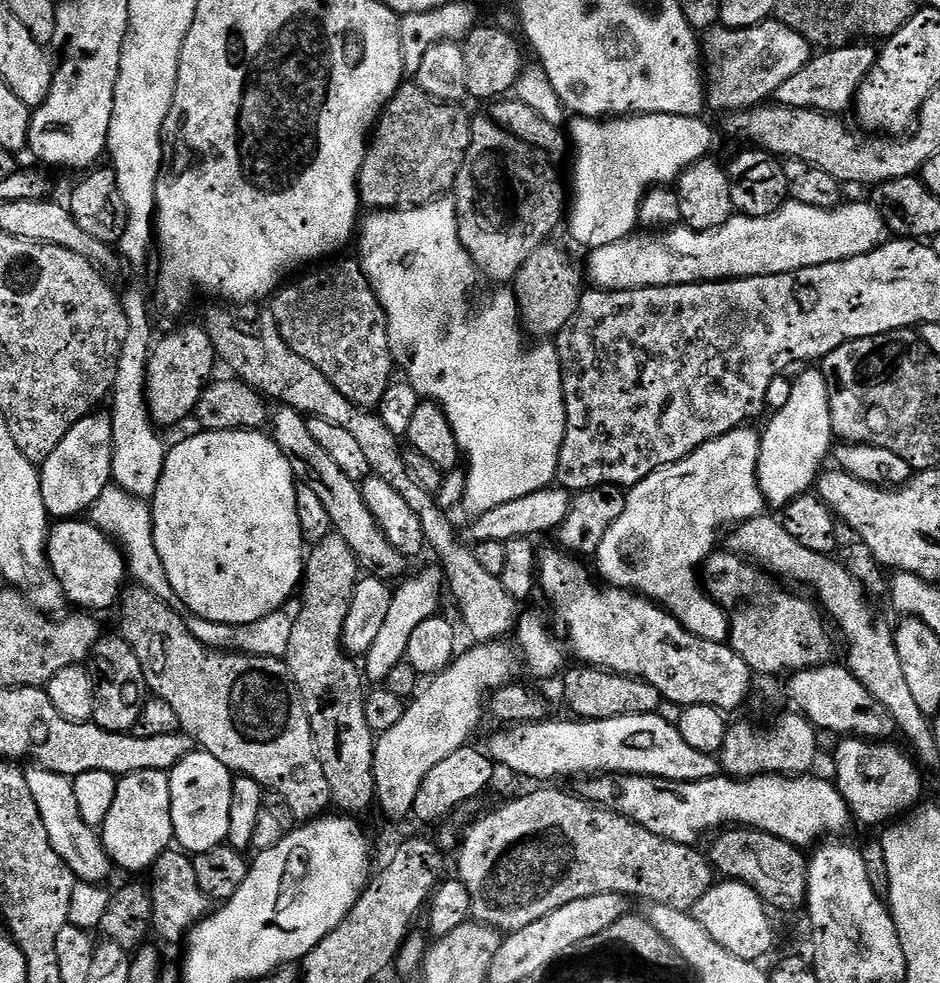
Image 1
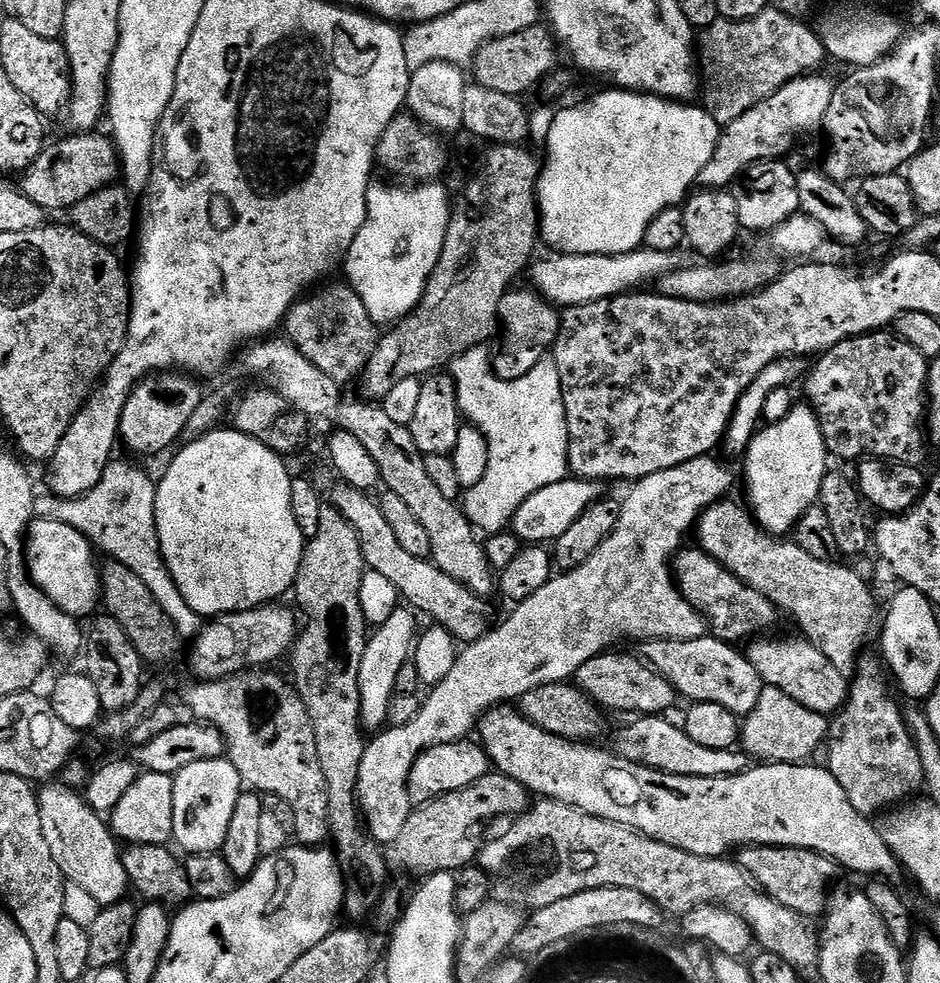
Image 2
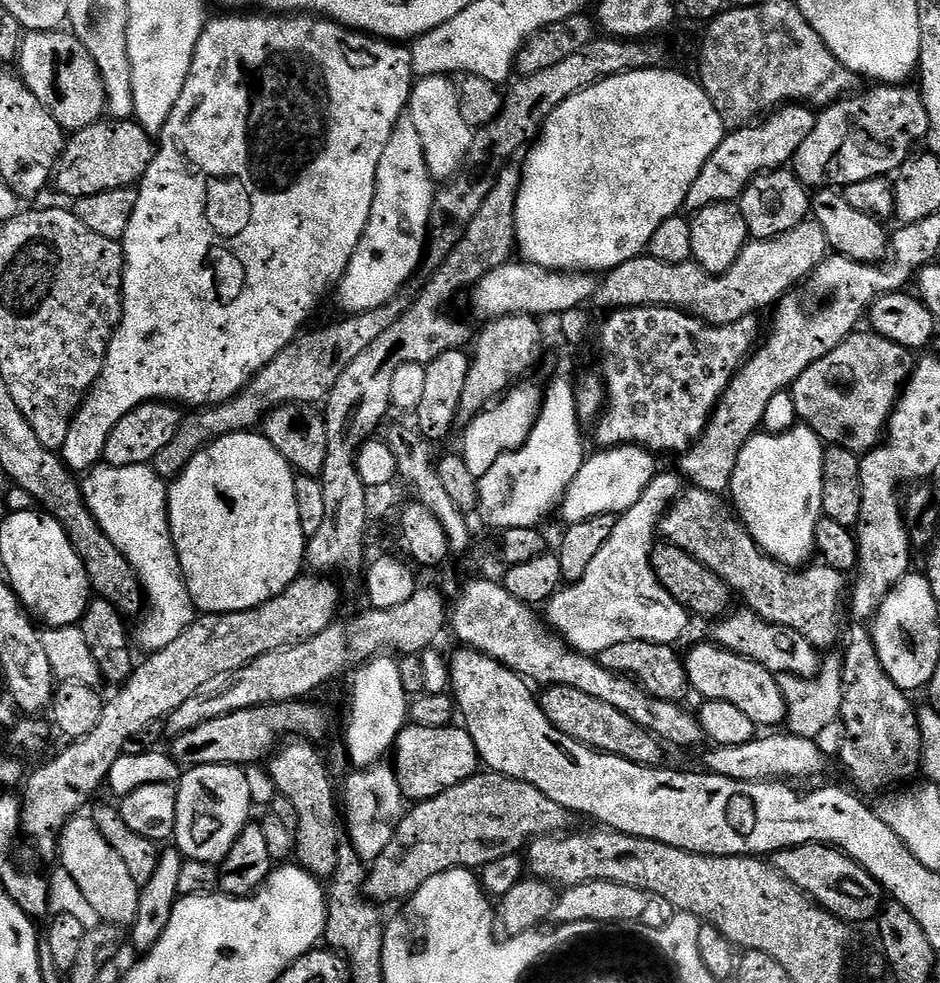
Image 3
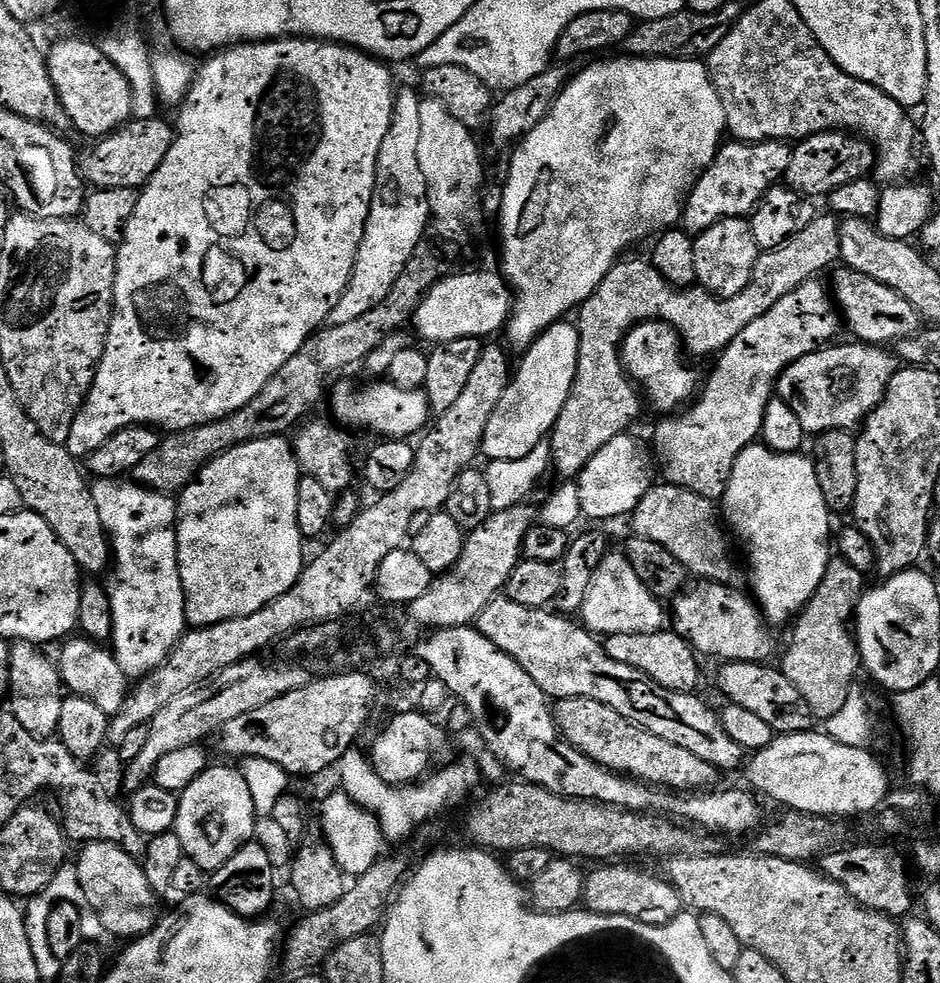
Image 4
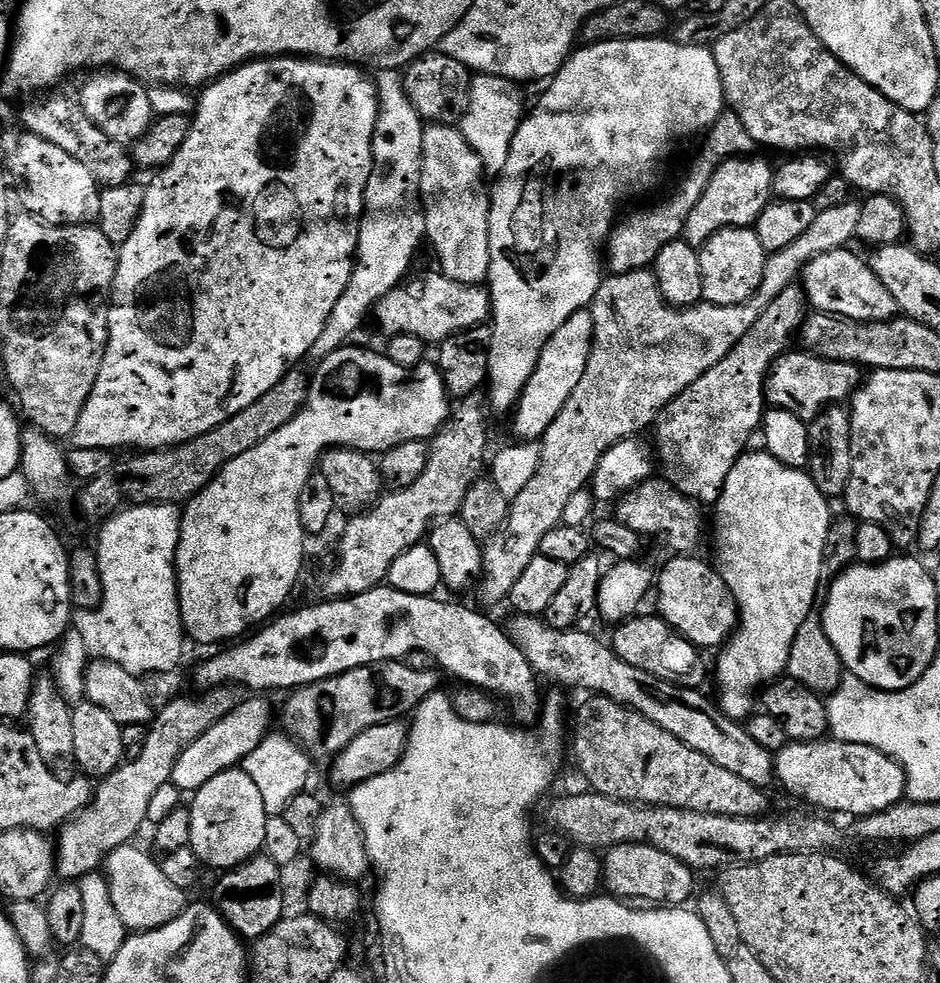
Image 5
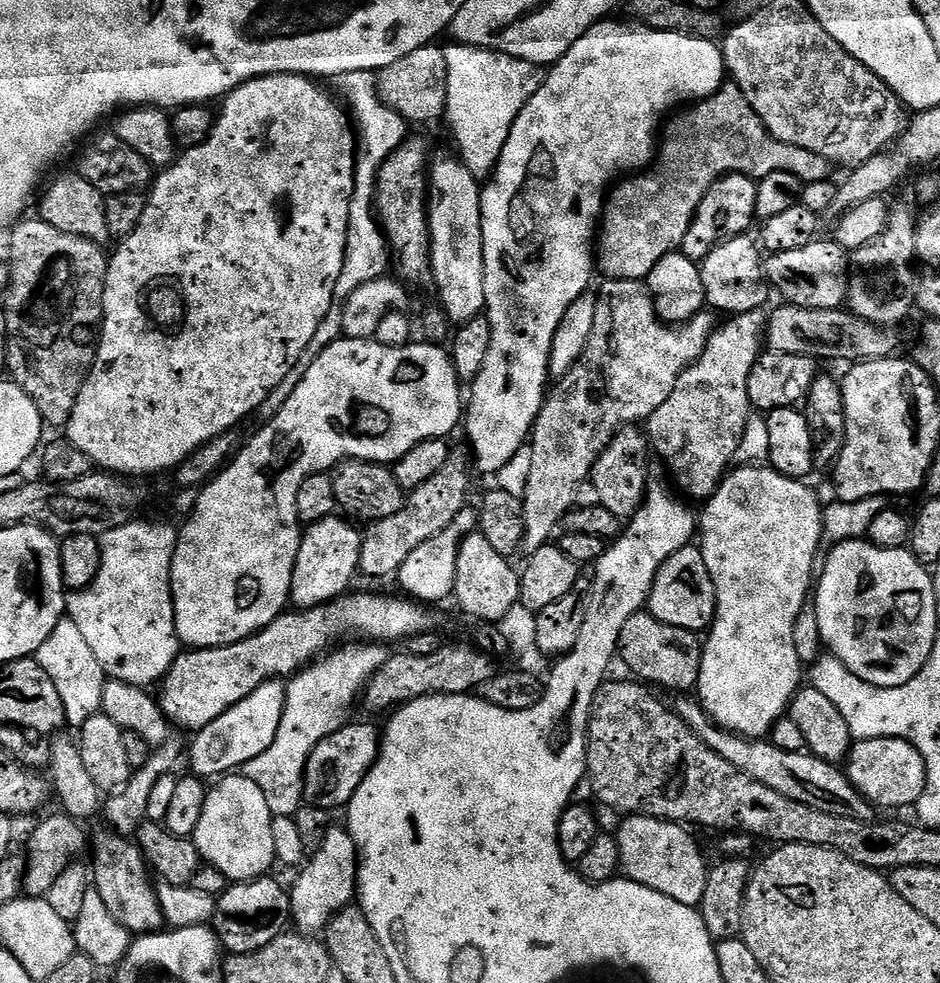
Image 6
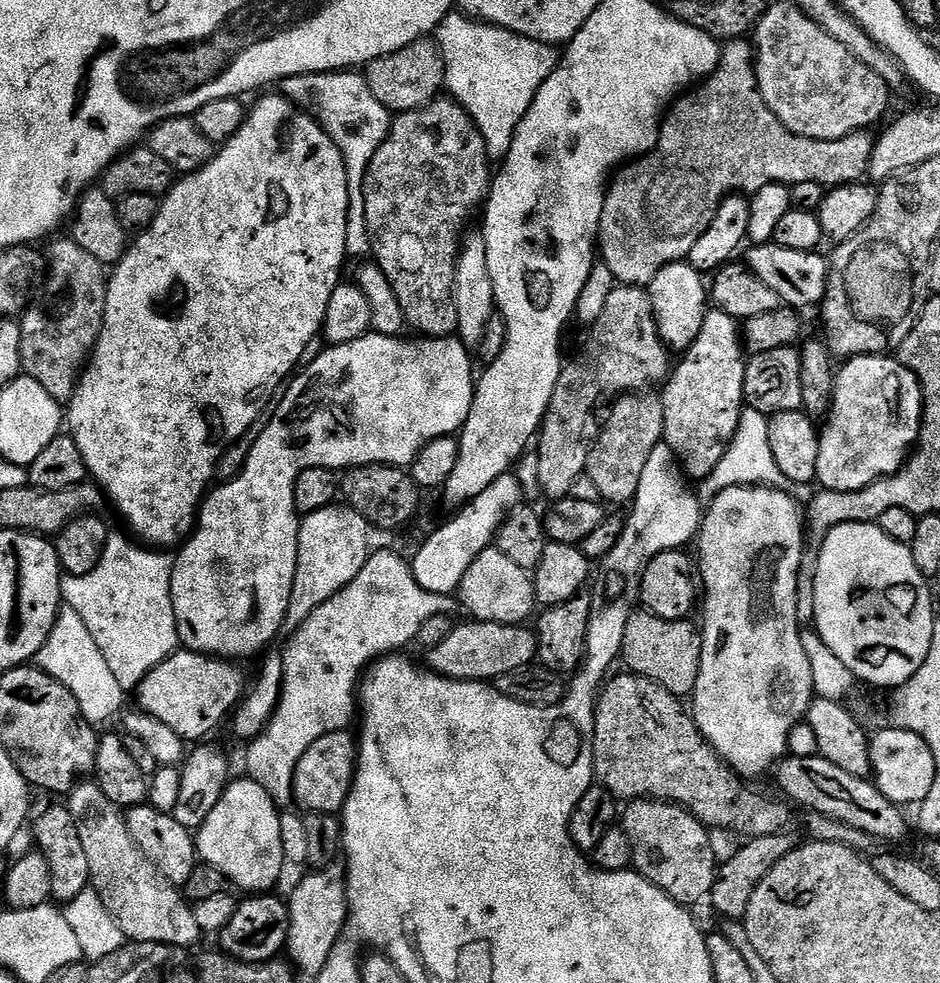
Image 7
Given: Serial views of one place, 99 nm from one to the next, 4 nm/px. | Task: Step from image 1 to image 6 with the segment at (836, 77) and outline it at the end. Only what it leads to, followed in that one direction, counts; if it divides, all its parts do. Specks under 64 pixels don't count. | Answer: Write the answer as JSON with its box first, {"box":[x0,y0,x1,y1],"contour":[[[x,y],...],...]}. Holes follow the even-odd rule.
{"box":[679,172,758,262],"contour":[[[735,172],[724,176],[702,198],[702,206],[698,208],[694,216],[694,222],[690,224],[690,230],[686,232],[686,238],[680,243],[679,251],[686,258],[702,262],[722,242],[726,242],[735,236],[743,236],[749,231],[752,223],[757,223],[756,203],[758,202],[757,181],[749,176],[743,176]]]}

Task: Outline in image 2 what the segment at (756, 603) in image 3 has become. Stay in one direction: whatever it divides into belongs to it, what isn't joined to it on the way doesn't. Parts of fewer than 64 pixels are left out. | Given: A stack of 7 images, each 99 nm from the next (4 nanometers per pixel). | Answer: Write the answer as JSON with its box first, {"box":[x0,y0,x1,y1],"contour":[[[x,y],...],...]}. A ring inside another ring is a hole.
{"box":[694,498,876,677],"contour":[[[732,498],[711,504],[694,525],[694,536],[700,539],[698,546],[722,562],[730,574],[754,586],[758,594],[766,594],[777,613],[785,612],[800,627],[799,635],[803,639],[822,650],[844,676],[851,677],[862,660],[860,651],[876,620],[876,600],[871,586],[844,562],[813,558],[802,546],[789,541],[787,544],[787,539],[773,536],[741,504],[735,504]]]}

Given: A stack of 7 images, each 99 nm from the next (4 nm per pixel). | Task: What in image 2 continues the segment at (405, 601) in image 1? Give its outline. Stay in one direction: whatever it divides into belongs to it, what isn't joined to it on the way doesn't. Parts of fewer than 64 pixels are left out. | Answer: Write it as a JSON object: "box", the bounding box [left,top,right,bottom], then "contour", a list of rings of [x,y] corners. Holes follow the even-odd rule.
{"box":[358,606,418,730],"contour":[[[401,606],[368,637],[366,654],[362,654],[362,670],[358,670],[360,722],[365,729],[380,730],[388,724],[388,704],[397,695],[398,670],[402,670],[402,666],[409,663],[413,655],[414,641],[418,636],[415,618],[417,619],[407,607]]]}

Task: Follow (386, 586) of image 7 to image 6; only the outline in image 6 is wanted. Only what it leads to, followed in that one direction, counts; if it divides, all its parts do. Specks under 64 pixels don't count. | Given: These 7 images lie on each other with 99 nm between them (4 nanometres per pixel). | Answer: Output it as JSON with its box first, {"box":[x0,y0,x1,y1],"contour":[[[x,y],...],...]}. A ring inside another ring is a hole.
{"box":[242,642,390,817],"contour":[[[348,642],[335,650],[315,659],[300,669],[295,676],[287,681],[287,696],[285,698],[285,712],[282,714],[281,725],[274,737],[274,742],[265,753],[258,755],[242,768],[243,775],[249,776],[266,794],[266,806],[270,806],[273,816],[295,817],[301,804],[305,803],[304,798],[304,771],[308,756],[330,734],[349,723],[352,707],[356,700],[361,699],[362,693],[368,687],[368,681],[383,666],[390,655],[389,649],[380,642]]]}

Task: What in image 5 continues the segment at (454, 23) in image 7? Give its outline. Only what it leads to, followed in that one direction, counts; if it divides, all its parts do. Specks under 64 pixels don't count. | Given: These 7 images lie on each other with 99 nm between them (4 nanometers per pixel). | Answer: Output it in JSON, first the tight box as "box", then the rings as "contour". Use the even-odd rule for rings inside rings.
{"box":[458,74,526,178],"contour":[[[483,74],[477,75],[470,86],[468,107],[463,109],[461,116],[464,117],[458,121],[458,127],[466,142],[470,142],[474,154],[478,154],[485,177],[498,178],[506,166],[506,158],[510,158],[514,134],[518,134],[520,122],[526,115],[520,88],[521,85],[515,80]]]}

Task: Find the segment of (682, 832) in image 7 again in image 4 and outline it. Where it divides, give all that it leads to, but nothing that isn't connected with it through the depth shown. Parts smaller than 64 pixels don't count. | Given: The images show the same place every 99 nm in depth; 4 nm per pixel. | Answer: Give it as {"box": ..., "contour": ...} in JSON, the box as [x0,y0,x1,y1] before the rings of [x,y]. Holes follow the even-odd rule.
{"box":[583,862,681,918],"contour":[[[608,862],[587,873],[584,881],[583,907],[603,916],[647,917],[647,912],[665,912],[671,918],[681,911],[678,890],[663,875],[655,876],[644,868],[635,868],[632,862]]]}

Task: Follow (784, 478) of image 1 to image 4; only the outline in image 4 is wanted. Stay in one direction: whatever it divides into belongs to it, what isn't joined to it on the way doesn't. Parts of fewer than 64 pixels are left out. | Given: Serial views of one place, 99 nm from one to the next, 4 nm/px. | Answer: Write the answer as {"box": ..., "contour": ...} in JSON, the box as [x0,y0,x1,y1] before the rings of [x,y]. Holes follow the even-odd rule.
{"box":[722,442,834,626],"contour":[[[760,442],[744,448],[734,462],[728,489],[724,491],[722,516],[727,527],[736,531],[737,538],[748,551],[746,568],[750,573],[750,592],[764,613],[765,620],[772,626],[787,625],[794,614],[803,612],[804,607],[814,598],[818,586],[822,586],[830,559],[829,540],[834,532],[833,517],[826,506],[826,498],[822,498],[811,459],[794,452],[772,452]]]}

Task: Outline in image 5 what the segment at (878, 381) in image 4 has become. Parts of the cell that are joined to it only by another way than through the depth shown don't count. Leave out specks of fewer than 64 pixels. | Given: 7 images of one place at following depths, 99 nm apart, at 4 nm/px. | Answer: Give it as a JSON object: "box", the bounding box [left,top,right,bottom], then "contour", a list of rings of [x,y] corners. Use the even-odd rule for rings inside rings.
{"box":[764,350,862,422],"contour":[[[789,350],[779,356],[764,381],[764,399],[773,408],[781,408],[802,421],[810,422],[829,406],[840,406],[862,383],[857,365],[823,360],[803,350]]]}

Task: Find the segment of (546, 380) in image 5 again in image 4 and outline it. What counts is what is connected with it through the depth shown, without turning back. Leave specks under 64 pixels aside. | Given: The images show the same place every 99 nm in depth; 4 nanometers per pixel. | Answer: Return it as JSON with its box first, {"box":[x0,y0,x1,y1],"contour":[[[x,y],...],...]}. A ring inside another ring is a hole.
{"box":[481,320,580,461],"contour":[[[563,320],[552,324],[523,353],[521,364],[517,365],[501,401],[486,424],[481,453],[488,456],[489,461],[520,461],[549,437],[573,388],[580,345],[579,327],[573,321]]]}

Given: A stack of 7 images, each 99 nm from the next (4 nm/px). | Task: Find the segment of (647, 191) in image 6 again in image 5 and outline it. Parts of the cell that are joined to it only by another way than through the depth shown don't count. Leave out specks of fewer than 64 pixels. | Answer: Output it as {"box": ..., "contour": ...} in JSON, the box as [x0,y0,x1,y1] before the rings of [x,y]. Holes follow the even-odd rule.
{"box":[606,110,753,274],"contour":[[[731,110],[725,111],[712,123],[703,140],[704,153],[701,154],[700,160],[694,161],[689,166],[688,173],[680,184],[680,192],[650,205],[649,208],[640,208],[637,212],[630,213],[625,220],[623,217],[613,227],[606,245],[606,268],[609,273],[626,274],[651,269],[656,263],[658,254],[662,254],[662,250],[670,246],[670,242],[683,237],[686,218],[690,218],[690,210],[698,206],[698,198],[702,198],[710,178],[716,173],[716,165],[733,158],[748,158],[753,155],[753,138],[745,130],[742,118],[738,118]]]}

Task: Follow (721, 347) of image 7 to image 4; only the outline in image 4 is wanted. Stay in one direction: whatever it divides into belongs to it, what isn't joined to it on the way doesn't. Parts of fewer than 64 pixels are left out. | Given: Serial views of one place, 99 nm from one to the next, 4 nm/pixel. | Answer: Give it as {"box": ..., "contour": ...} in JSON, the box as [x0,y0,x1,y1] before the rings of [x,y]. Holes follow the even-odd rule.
{"box":[650,278,842,502],"contour":[[[813,278],[802,282],[798,290],[790,290],[786,298],[774,302],[762,318],[754,318],[719,353],[716,369],[706,376],[698,398],[691,401],[690,407],[661,419],[664,421],[650,437],[650,447],[659,475],[664,475],[673,489],[713,502],[723,501],[738,454],[757,443],[764,431],[766,406],[774,398],[776,381],[784,368],[806,354],[831,345],[837,339],[836,331],[842,328],[834,297],[822,281]]]}

